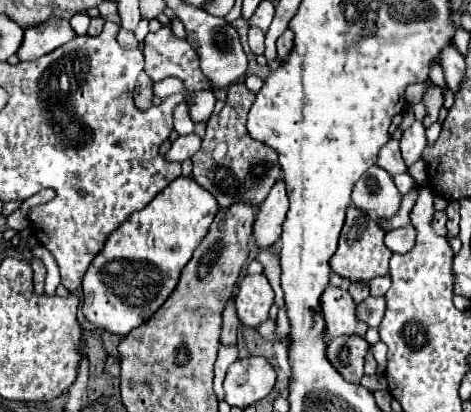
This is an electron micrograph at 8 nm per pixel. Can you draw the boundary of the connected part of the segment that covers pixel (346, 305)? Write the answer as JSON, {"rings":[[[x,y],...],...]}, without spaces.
{"rings":[[[331,286],[321,296],[321,310],[327,320],[327,338],[343,336],[343,334],[359,334],[365,336],[365,322],[357,318],[357,304],[349,296],[347,290]]]}

